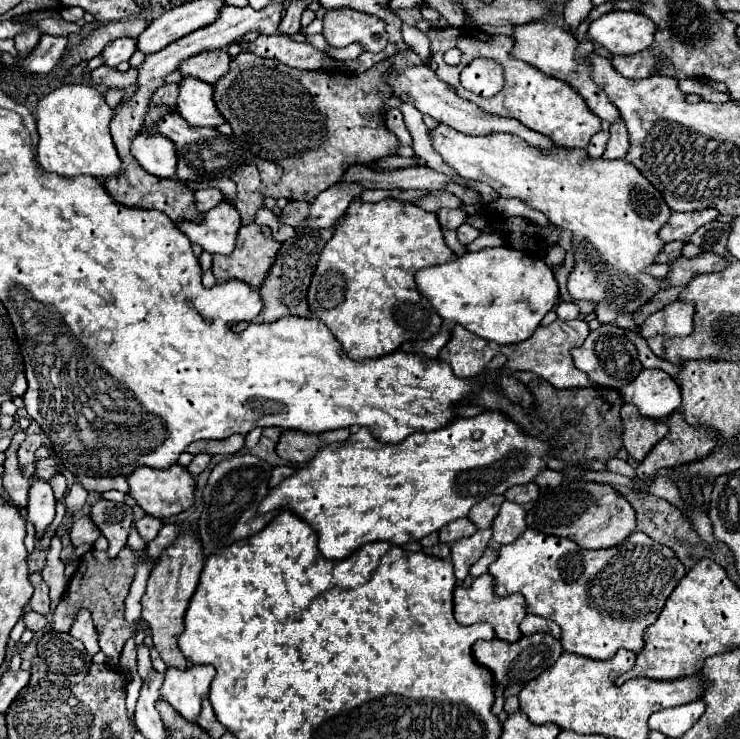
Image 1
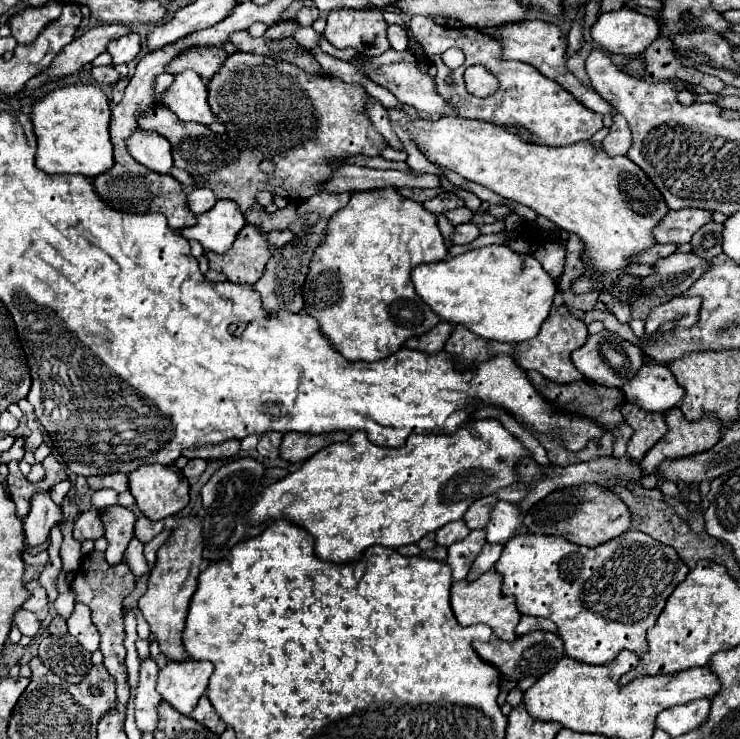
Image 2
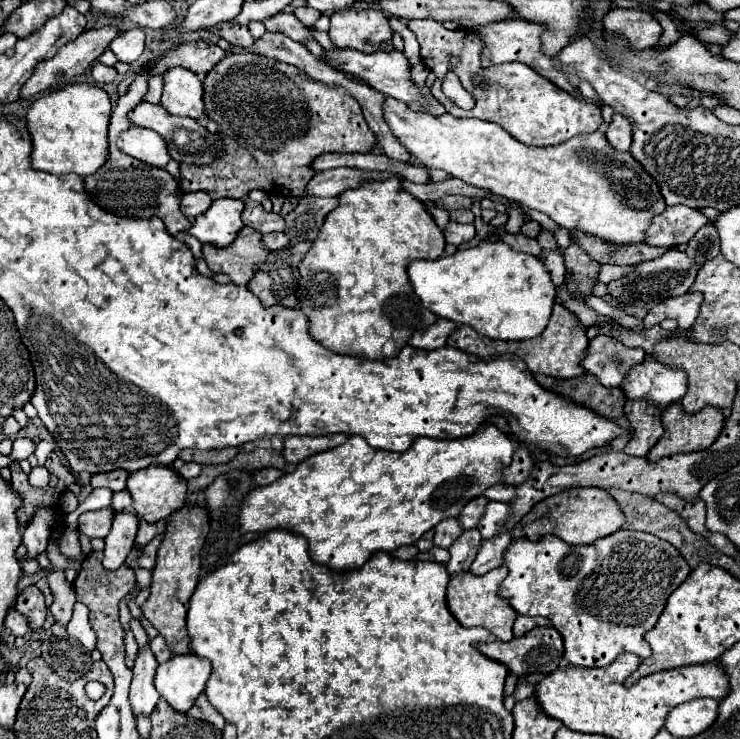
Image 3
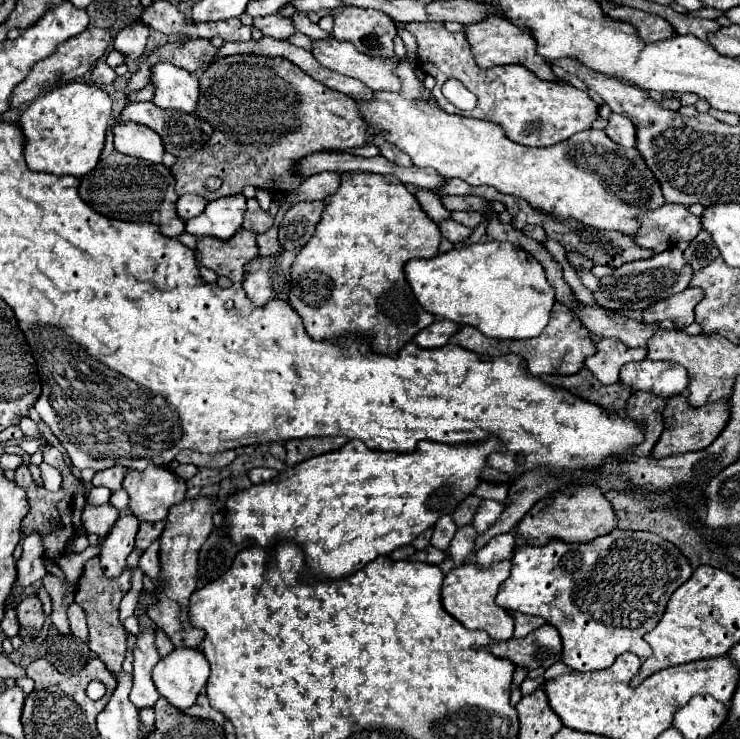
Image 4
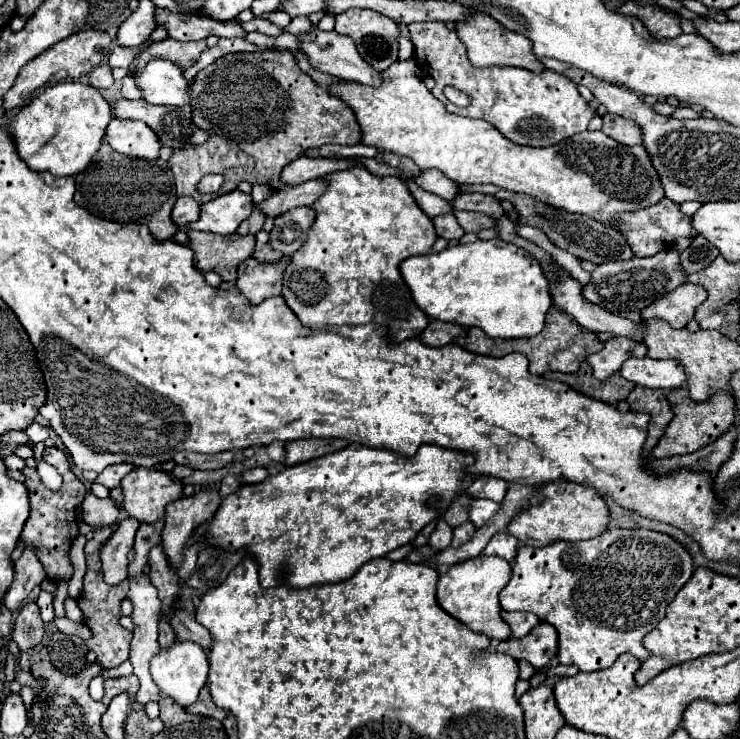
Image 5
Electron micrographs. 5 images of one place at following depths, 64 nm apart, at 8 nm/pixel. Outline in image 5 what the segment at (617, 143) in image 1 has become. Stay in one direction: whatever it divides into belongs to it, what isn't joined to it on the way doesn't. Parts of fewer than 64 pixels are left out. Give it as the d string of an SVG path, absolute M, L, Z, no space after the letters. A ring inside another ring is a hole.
M608 112L602 116L602 120L604 120L602 132L606 136L612 136L614 140L618 140L620 144L626 144L626 146L642 144L642 130L636 122L616 116L616 114L608 114Z

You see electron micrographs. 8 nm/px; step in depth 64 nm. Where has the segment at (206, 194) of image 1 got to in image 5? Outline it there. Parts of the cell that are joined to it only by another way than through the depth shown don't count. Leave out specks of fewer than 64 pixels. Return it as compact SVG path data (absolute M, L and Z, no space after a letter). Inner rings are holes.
M184 196L184 198L178 198L172 208L172 222L186 226L186 224L194 222L198 218L198 214L200 214L200 206L192 198Z

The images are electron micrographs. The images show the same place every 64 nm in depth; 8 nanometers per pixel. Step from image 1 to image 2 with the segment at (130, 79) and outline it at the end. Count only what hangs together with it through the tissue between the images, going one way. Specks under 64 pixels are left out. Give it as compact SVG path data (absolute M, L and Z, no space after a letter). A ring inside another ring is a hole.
M94 66L92 76L98 84L114 84L120 78L120 74L114 70L114 66Z

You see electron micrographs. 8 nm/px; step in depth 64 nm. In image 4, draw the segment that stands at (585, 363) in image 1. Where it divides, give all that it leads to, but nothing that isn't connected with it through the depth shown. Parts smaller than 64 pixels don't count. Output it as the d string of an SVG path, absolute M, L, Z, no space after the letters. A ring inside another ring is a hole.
M612 338L600 340L596 348L596 354L586 358L586 366L602 384L614 384L620 380L618 374L626 362L646 358L646 348L628 348L624 342Z

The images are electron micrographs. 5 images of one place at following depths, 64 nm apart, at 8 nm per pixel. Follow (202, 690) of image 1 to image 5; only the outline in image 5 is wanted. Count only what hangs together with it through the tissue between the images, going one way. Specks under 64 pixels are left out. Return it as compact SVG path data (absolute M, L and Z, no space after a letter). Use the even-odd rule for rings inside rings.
M174 642L170 648L160 648L160 652L152 658L152 678L160 686L160 692L170 696L182 706L196 702L200 688L208 678L208 656L196 642Z

